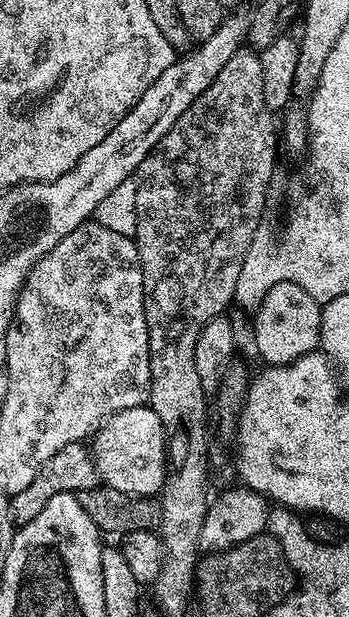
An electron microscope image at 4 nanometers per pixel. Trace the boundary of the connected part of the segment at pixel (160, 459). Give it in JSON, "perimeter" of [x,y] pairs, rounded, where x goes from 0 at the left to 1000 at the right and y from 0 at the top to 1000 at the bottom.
{"perimeter":[[[424,655],[321,671],[264,705],[261,728],[298,786],[367,801],[458,802],[479,767],[479,712],[456,674]]]}

